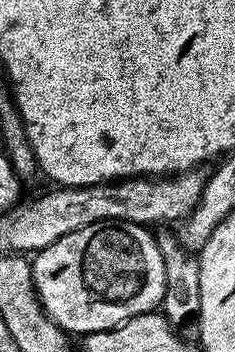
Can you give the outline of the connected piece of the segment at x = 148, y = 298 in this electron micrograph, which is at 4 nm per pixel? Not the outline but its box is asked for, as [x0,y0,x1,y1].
[33,221,165,335]

